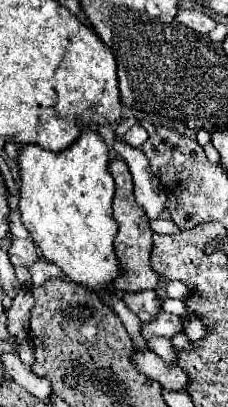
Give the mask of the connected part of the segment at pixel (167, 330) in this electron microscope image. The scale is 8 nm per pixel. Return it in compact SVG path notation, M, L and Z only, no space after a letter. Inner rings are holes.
M162 312L162 316L156 316L156 320L152 320L152 324L142 324L142 336L146 340L154 338L154 336L162 336L162 338L172 338L178 332L182 332L182 320L178 316L166 314Z

